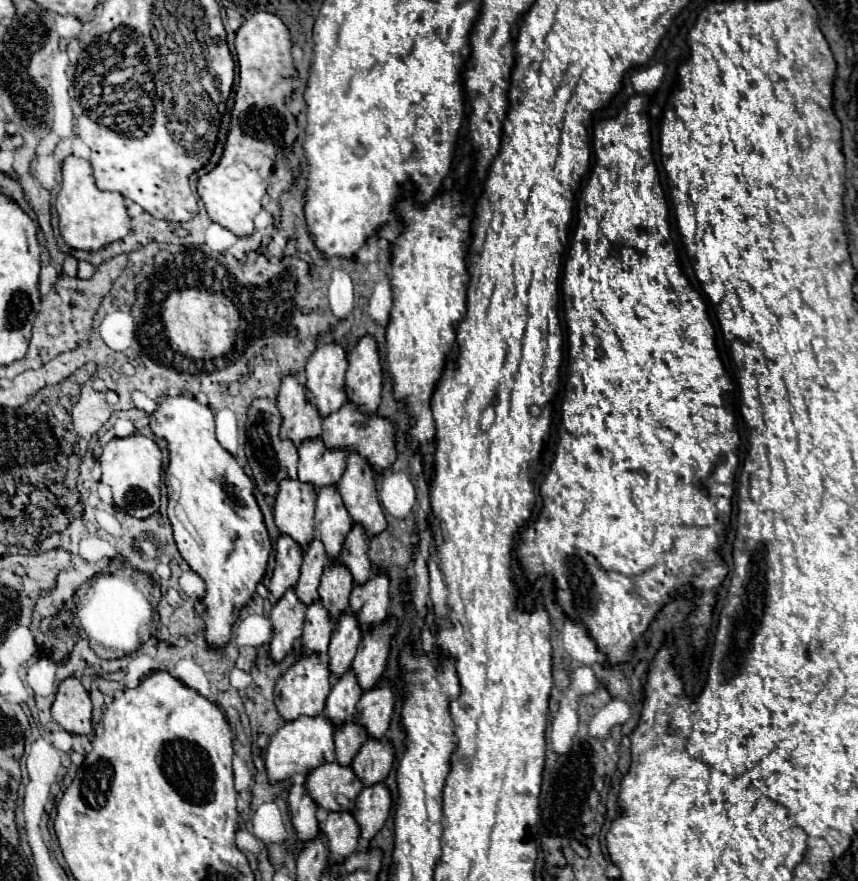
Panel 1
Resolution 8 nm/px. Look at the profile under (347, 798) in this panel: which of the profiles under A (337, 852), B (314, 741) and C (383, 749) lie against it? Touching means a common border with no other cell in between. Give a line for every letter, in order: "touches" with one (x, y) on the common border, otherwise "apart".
A: touches (340, 811)
B: touches (320, 764)
C: touches (358, 774)

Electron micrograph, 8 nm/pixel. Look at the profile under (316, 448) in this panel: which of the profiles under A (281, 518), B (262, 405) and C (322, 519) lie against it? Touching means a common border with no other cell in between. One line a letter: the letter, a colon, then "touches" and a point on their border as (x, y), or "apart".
A: touches (307, 481)
B: touches (297, 461)
C: touches (326, 484)

